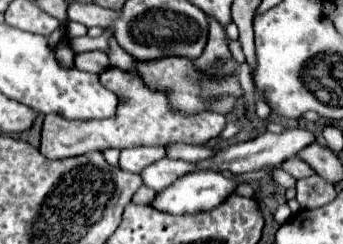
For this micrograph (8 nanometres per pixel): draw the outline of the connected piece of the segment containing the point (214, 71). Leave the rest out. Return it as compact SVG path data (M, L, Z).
M210 18L210 34L208 34L208 44L202 52L202 56L198 60L194 60L194 64L210 74L210 76L228 76L234 74L238 64L232 58L230 50L228 50L228 38L224 28Z

